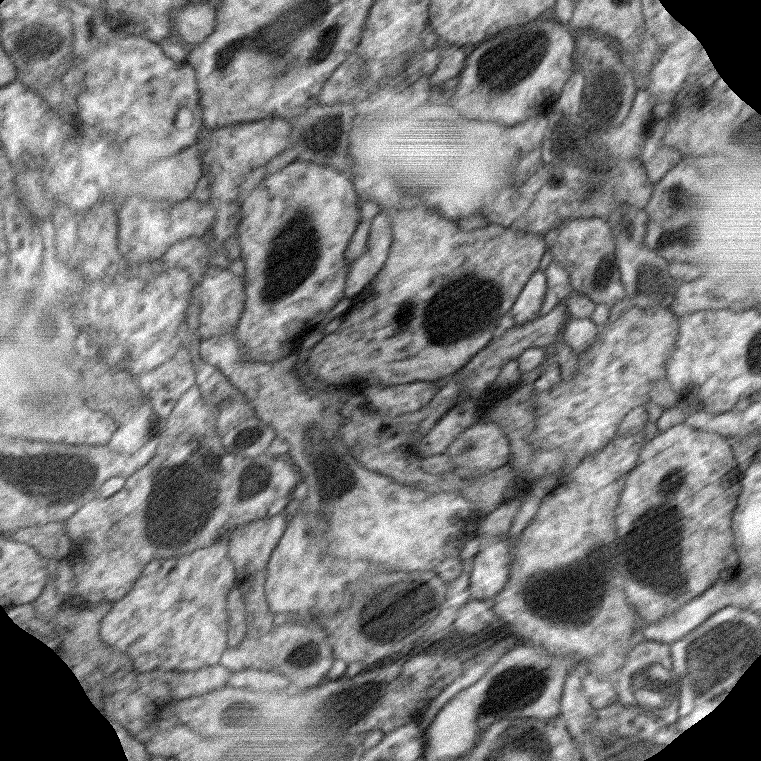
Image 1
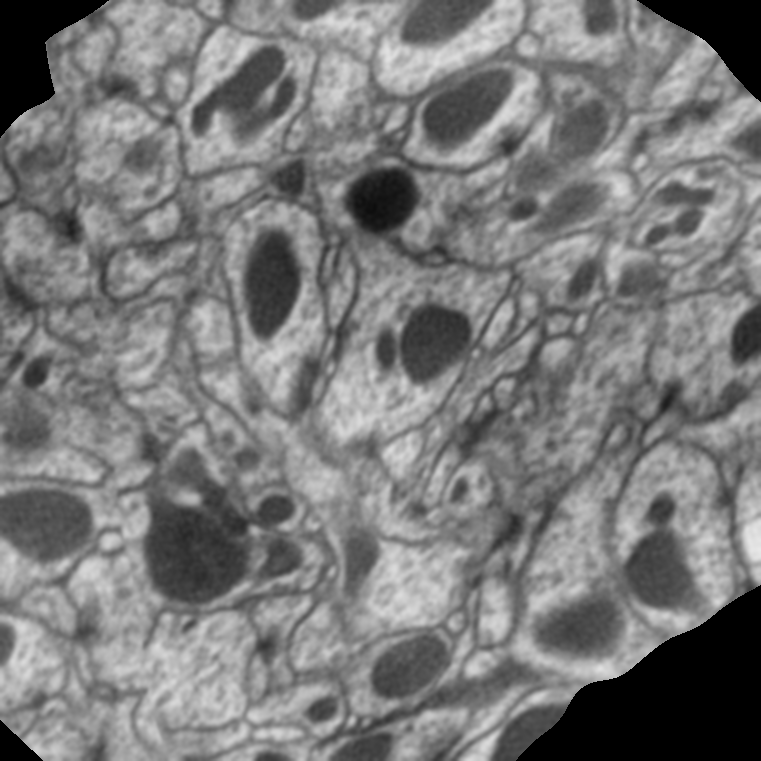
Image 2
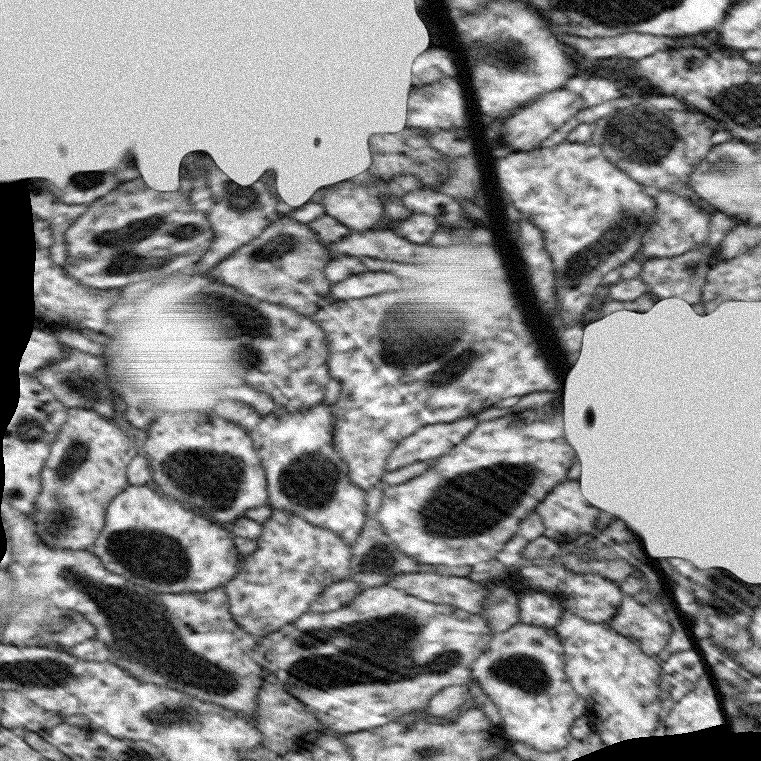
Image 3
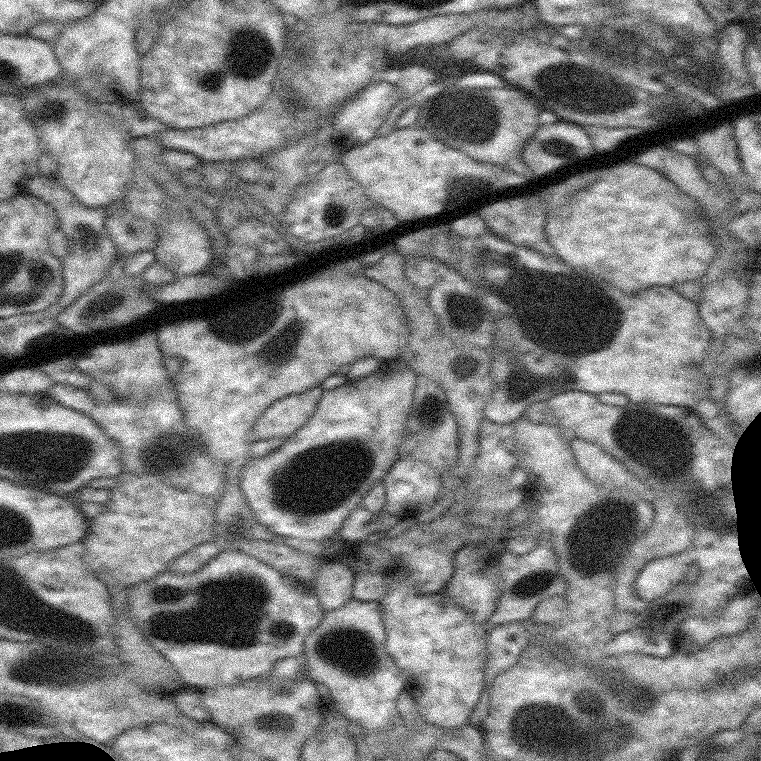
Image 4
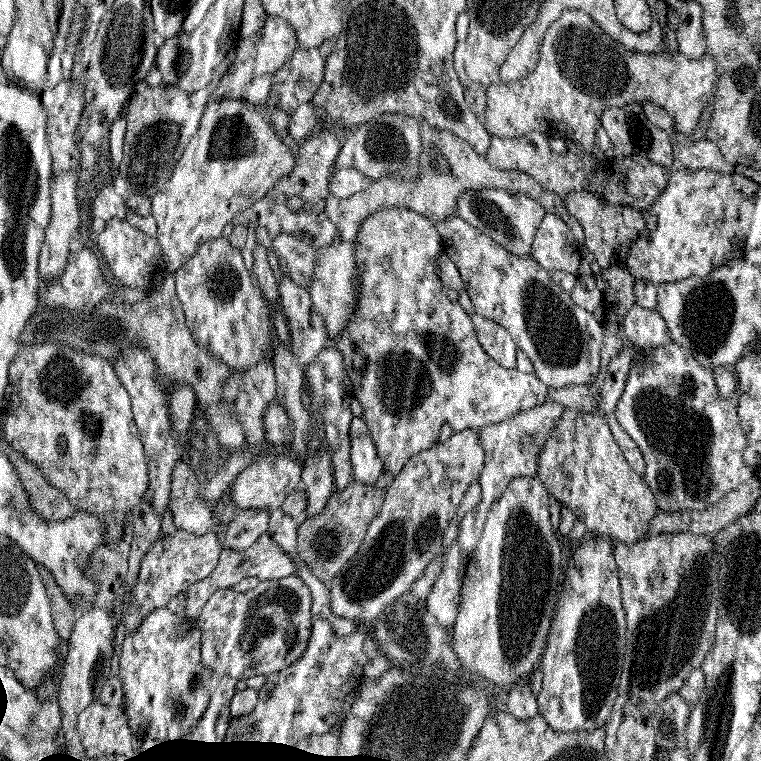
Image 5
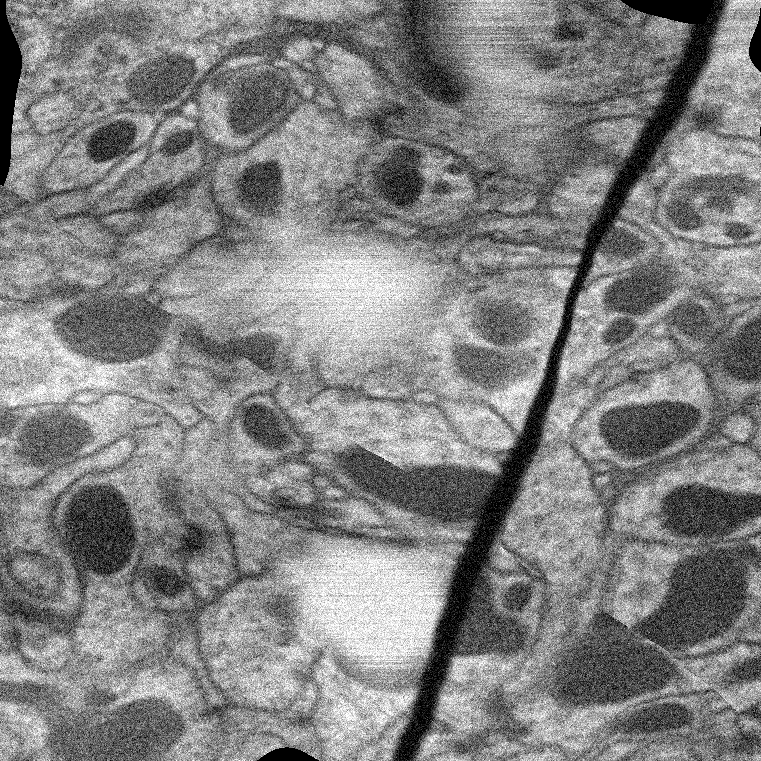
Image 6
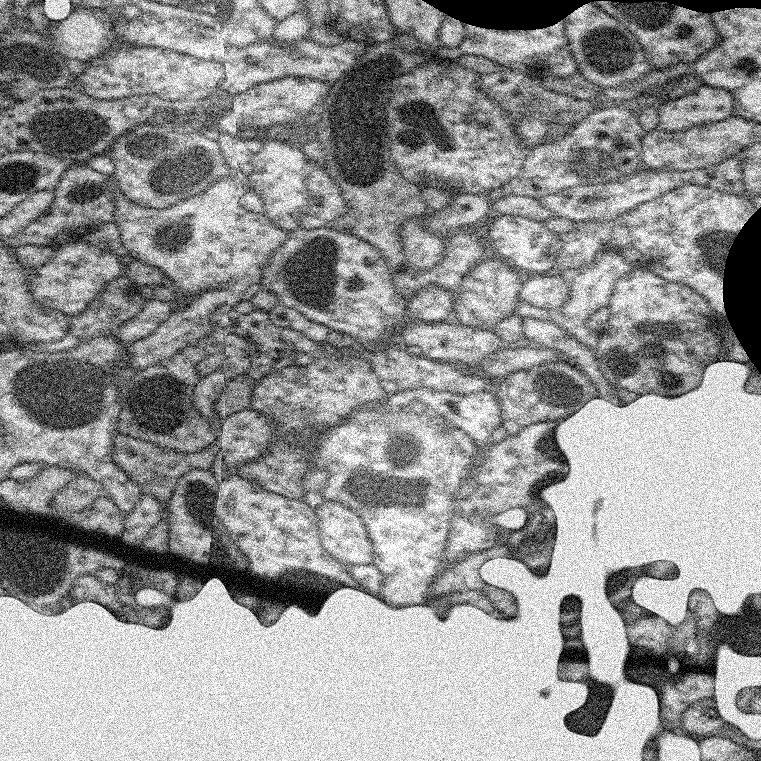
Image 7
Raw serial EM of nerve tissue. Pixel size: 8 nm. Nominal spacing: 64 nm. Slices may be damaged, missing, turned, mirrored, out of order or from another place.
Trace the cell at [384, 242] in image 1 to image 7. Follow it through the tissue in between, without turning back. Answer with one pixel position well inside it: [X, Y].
[341, 533]

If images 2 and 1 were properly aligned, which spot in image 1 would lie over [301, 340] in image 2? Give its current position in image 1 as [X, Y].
[307, 307]

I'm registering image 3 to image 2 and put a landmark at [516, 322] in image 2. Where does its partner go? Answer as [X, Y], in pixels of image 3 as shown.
[358, 269]

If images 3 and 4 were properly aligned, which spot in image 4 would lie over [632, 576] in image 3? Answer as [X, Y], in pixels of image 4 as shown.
[465, 547]

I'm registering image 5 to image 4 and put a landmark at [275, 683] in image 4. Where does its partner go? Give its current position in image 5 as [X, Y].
[744, 399]

